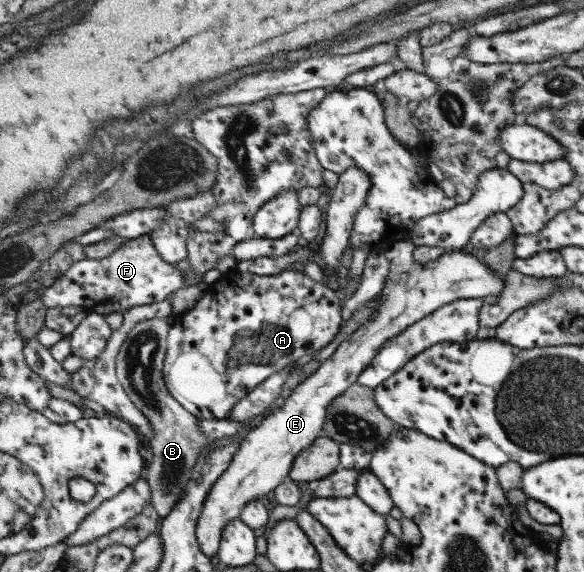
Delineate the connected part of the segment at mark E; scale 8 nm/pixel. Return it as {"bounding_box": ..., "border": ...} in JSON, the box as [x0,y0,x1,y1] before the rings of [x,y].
{"bounding_box":[196,238,506,556],"border":[[[408,238],[394,242],[384,247],[385,254],[391,264],[391,273],[383,291],[383,300],[377,308],[377,312],[371,316],[371,320],[363,322],[357,332],[353,332],[348,341],[344,341],[335,352],[332,358],[327,359],[319,367],[319,370],[309,376],[303,384],[293,390],[293,394],[285,399],[283,406],[277,408],[268,416],[264,415],[258,428],[248,429],[244,433],[244,442],[241,444],[235,458],[233,458],[228,471],[221,476],[220,480],[213,486],[205,502],[204,510],[201,513],[196,535],[200,541],[200,549],[207,555],[218,556],[221,541],[224,538],[225,527],[230,522],[239,519],[241,511],[245,510],[253,499],[270,498],[278,487],[287,482],[293,463],[296,462],[297,456],[306,448],[312,446],[321,436],[323,436],[325,421],[328,418],[329,407],[333,400],[345,394],[353,384],[357,383],[365,369],[371,365],[372,360],[376,359],[377,354],[384,348],[391,338],[405,334],[407,330],[414,329],[415,324],[422,318],[439,310],[445,305],[451,304],[457,299],[483,298],[483,296],[499,295],[505,283],[506,276],[494,274],[492,269],[477,256],[476,253],[467,254],[459,250],[447,252],[437,260],[427,266],[415,263],[414,251],[418,247]]]}

